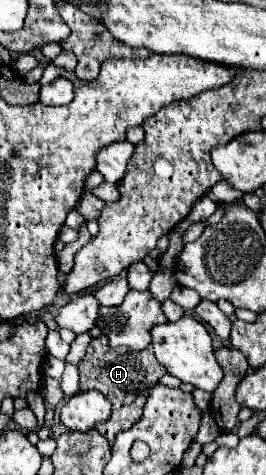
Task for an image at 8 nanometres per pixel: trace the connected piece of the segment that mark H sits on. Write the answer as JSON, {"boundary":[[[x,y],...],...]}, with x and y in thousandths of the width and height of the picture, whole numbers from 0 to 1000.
{"boundary":[[[395,703],[357,712],[327,728],[327,745],[312,749],[312,758],[297,762],[289,775],[297,775],[297,792],[305,792],[305,817],[357,817],[395,838],[410,838],[410,846],[425,855],[410,884],[372,888],[372,897],[357,897],[410,931],[432,926],[432,914],[447,914],[455,905],[485,905],[530,880],[530,863],[545,855],[560,821],[628,783],[620,771],[583,754],[568,728],[553,728],[545,737],[523,737],[523,741],[500,741],[462,728],[417,733],[410,712]]]}

